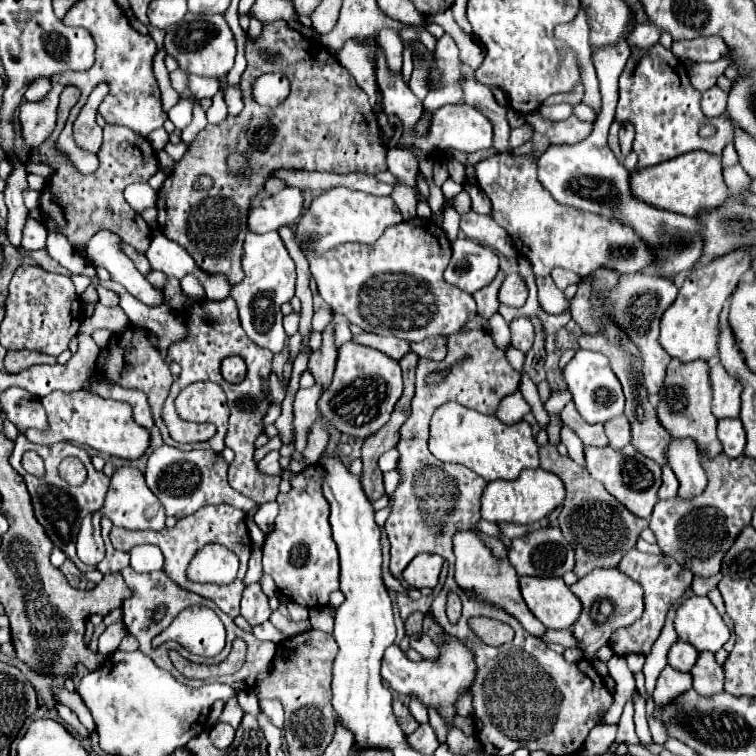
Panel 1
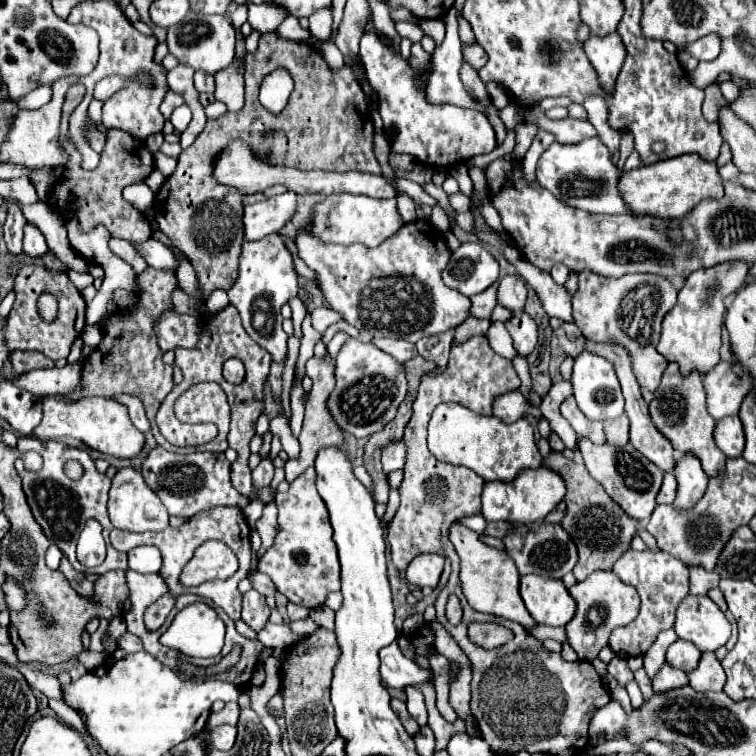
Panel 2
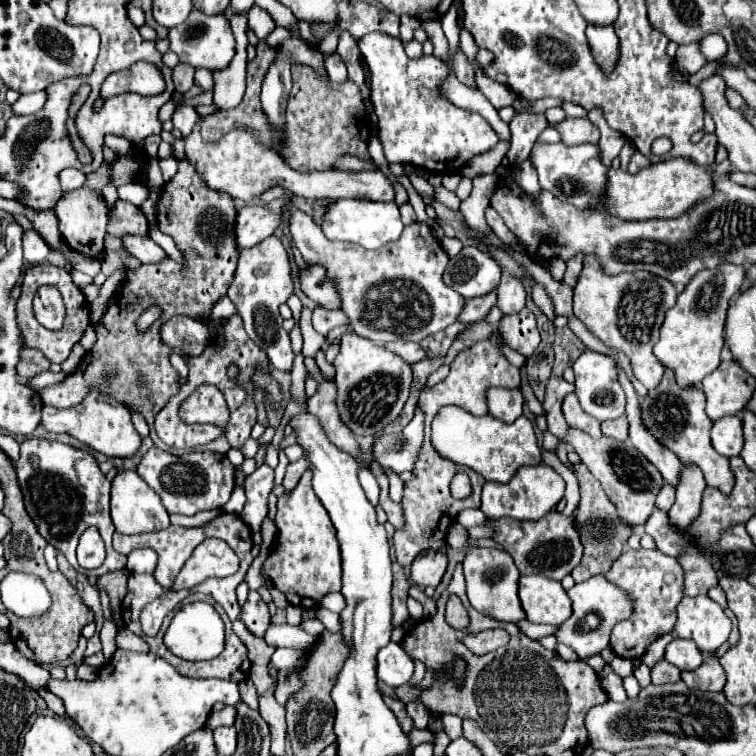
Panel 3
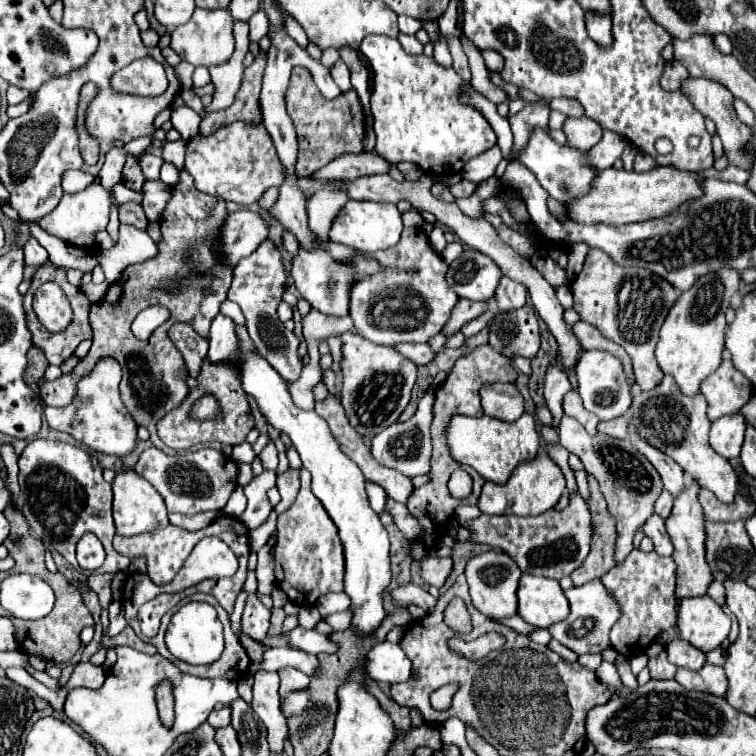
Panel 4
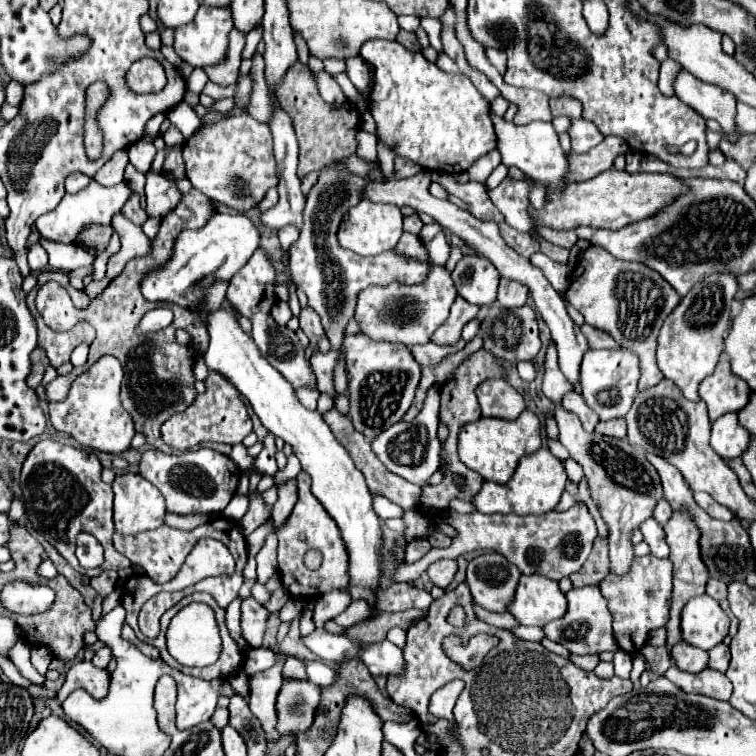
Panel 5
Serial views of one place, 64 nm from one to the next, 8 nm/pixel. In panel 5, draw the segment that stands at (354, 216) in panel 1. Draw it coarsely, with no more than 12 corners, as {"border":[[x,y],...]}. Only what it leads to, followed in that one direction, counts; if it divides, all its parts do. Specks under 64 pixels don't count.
{"border":[[360,200],[340,222],[340,246],[360,256],[402,236],[394,204]]}

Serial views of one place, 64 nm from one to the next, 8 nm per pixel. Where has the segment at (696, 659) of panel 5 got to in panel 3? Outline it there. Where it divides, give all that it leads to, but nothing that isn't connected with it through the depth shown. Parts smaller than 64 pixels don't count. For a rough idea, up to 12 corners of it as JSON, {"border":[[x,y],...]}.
{"border":[[676,638],[666,660],[680,670],[696,670],[704,656],[692,640]]}

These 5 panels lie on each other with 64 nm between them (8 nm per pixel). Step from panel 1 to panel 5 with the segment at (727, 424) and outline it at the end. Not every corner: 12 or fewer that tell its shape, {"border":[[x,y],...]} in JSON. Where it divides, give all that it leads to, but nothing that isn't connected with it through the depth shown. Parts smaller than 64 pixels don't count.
{"border":[[738,414],[712,424],[710,446],[724,460],[738,458],[748,446],[748,432]]}

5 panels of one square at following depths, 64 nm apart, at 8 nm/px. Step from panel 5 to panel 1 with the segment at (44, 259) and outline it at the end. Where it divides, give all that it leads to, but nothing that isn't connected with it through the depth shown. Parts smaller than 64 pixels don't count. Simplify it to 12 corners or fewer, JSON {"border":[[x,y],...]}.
{"border":[[28,216],[22,246],[42,250],[46,246],[46,228]]}

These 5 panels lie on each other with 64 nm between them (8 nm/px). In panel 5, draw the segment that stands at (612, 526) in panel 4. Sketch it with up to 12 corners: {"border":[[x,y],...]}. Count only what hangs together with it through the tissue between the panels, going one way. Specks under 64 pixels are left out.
{"border":[[596,538],[580,572],[570,576],[574,588],[600,584],[610,572],[608,538]]}

